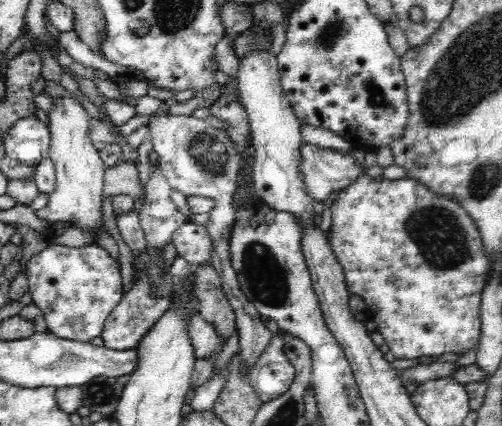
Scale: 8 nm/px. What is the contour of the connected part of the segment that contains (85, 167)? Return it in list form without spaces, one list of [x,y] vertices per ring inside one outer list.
[[[72,94],[65,98],[56,98],[55,107],[48,114],[51,146],[49,157],[55,164],[56,185],[49,194],[46,205],[35,211],[36,215],[51,225],[62,222],[70,227],[87,230],[92,236],[89,245],[100,247],[98,238],[106,232],[102,213],[104,164],[100,159],[99,149],[93,145],[89,136],[86,110]]]

